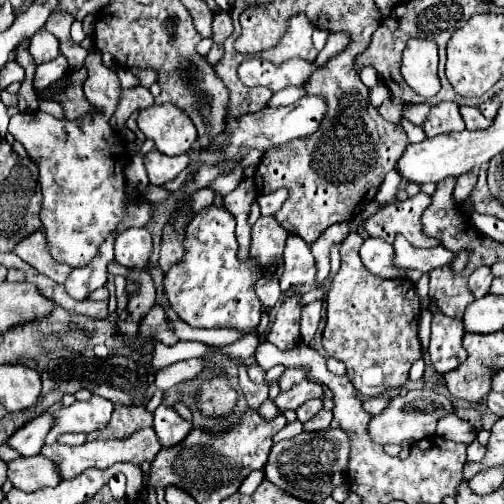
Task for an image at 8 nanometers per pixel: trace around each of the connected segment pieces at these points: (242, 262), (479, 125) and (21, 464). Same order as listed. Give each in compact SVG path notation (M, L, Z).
M221 207L201 211L187 227L185 259L169 269L163 279L169 305L191 327L257 327L261 321L261 301L255 293L255 283L261 279L261 265L251 255L239 259L239 243L235 239L233 215Z
M461 107L461 115L467 129L487 129L491 125L491 121L485 119L477 107Z
M43 455L21 457L11 461L7 477L13 483L13 487L21 491L37 491L43 487L55 487L63 481L55 461L45 459Z

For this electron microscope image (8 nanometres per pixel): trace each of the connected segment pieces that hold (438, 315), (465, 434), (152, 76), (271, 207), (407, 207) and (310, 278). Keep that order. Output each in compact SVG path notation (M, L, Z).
M431 305L431 315L433 315L431 343L427 351L433 367L439 373L447 373L467 359L467 351L463 349L463 343L461 343L465 335L465 325L459 319L447 317L435 305Z
M449 413L449 415L441 417L441 421L437 423L437 435L469 445L475 439L477 431L473 427L469 427L465 421L461 421L455 413Z
M136 68L136 75L140 81L140 84L148 89L157 81L157 71L154 69Z
M279 189L275 193L269 193L269 195L259 195L257 197L257 203L261 207L261 215L273 215L281 203L287 199L287 191L285 189Z
M417 193L403 203L383 205L375 215L365 221L365 231L371 237L379 237L387 243L393 243L397 235L403 235L413 247L437 247L439 239L423 233L421 215L431 205L431 195Z
M289 235L285 243L285 271L281 277L281 289L313 283L315 281L315 259L309 245L299 235Z

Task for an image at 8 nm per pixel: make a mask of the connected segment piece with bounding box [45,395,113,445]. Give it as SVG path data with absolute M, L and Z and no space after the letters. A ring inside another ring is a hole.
M93 395L89 401L75 401L71 407L55 407L55 425L49 431L45 445L53 445L61 433L93 433L109 425L113 403Z

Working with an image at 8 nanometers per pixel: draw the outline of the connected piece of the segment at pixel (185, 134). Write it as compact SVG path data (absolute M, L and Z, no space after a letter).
M173 103L153 105L139 113L137 125L147 139L153 139L157 149L169 157L187 153L197 141L197 129L189 115Z

